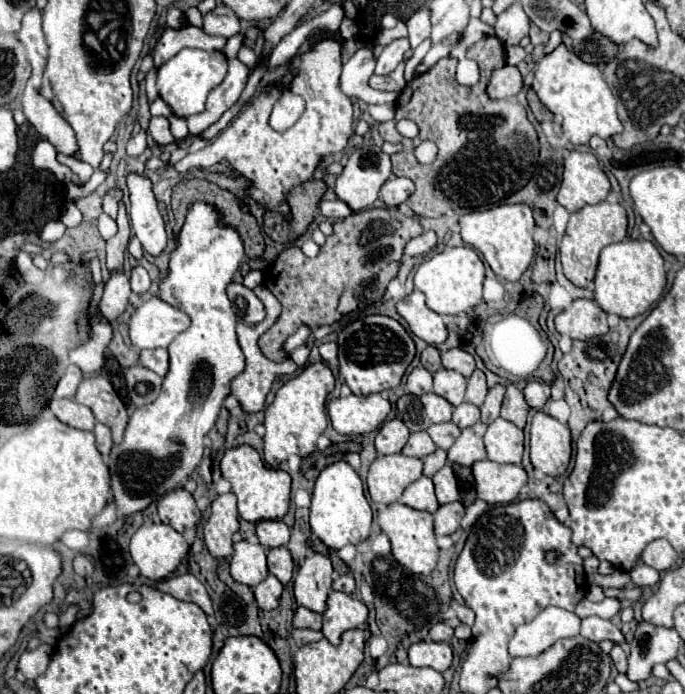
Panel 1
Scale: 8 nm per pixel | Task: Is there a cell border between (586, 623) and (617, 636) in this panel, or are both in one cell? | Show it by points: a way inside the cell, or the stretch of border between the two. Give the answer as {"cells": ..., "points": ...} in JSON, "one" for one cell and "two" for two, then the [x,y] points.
{"cells":"one","points":[[602,625]]}

